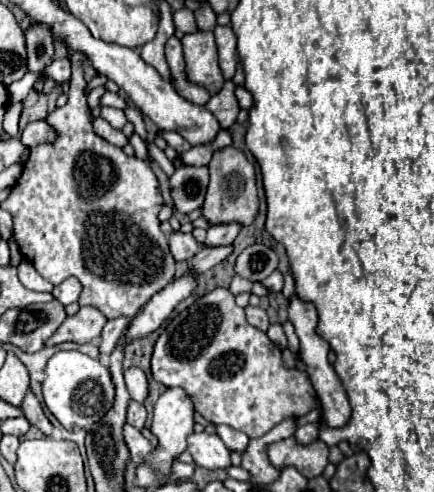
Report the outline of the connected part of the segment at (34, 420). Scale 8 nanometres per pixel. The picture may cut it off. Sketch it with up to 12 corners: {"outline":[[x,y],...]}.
{"outline":[[32,392],[26,394],[20,410],[32,426],[46,436],[54,426],[42,412]]}

